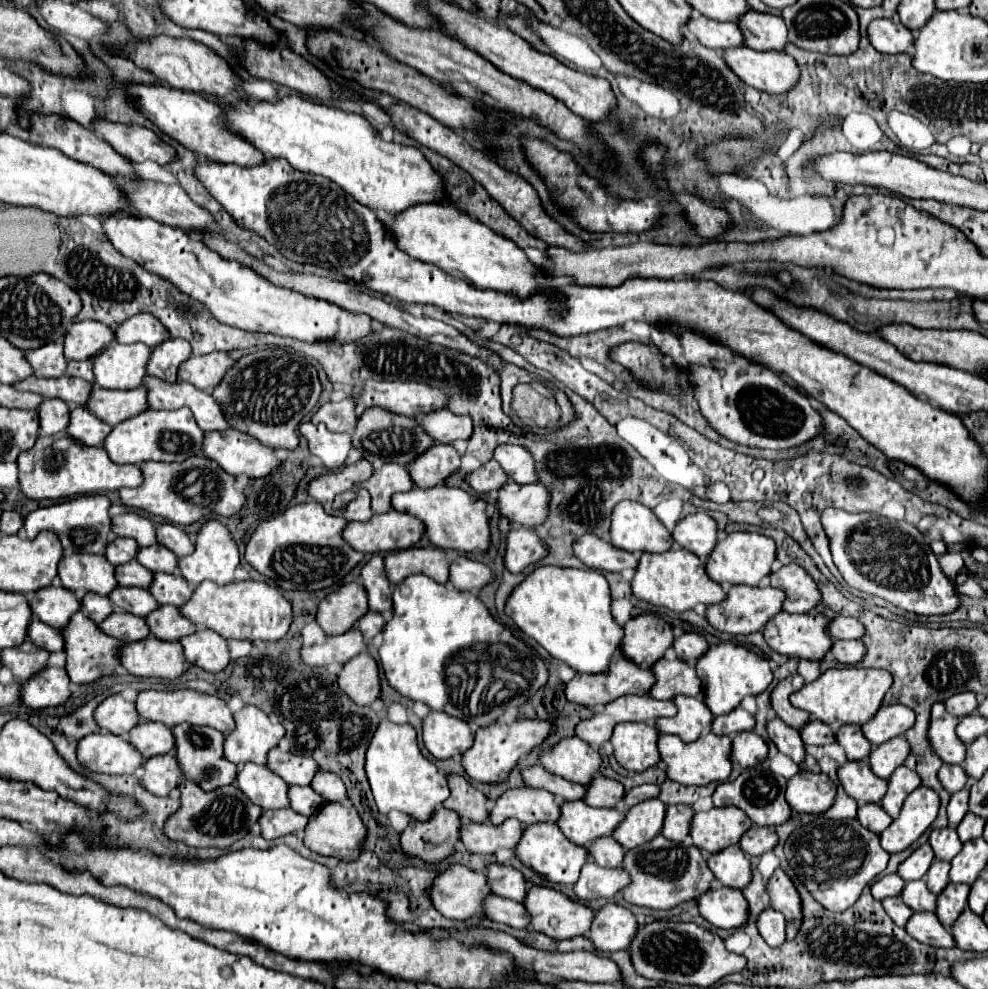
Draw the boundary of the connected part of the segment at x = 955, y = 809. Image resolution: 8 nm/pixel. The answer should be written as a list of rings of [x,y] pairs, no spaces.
[[[968,790],[964,792],[956,792],[952,794],[950,798],[950,804],[948,804],[948,820],[950,820],[950,828],[956,828],[960,824],[960,820],[966,816],[968,812]]]

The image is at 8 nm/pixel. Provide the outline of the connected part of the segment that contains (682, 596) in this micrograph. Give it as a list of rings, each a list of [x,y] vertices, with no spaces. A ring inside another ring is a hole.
[[[678,548],[668,550],[664,554],[644,552],[636,568],[636,576],[632,580],[632,592],[640,600],[646,600],[654,606],[664,606],[674,612],[692,610],[700,602],[706,606],[720,604],[726,598],[724,588],[706,574],[706,560],[698,558],[688,550],[678,550]]]

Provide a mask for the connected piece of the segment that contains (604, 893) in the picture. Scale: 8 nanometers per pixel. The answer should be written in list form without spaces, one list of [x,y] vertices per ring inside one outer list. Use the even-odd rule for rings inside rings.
[[[596,862],[586,864],[574,892],[582,900],[594,898],[614,898],[630,884],[630,874],[622,868],[602,868]]]

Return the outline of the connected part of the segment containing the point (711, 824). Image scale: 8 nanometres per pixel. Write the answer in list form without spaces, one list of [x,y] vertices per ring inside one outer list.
[[[712,808],[710,812],[696,812],[690,836],[696,848],[716,854],[728,846],[736,846],[752,824],[738,808]]]

